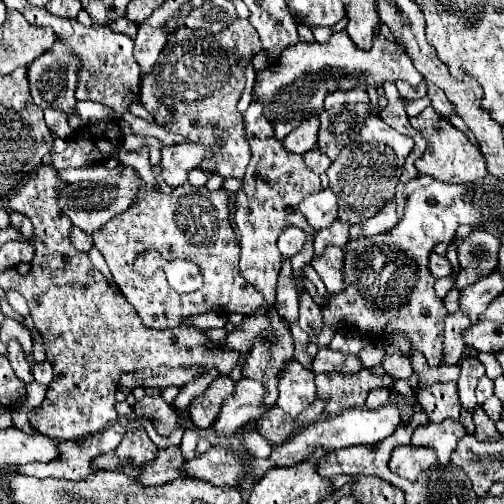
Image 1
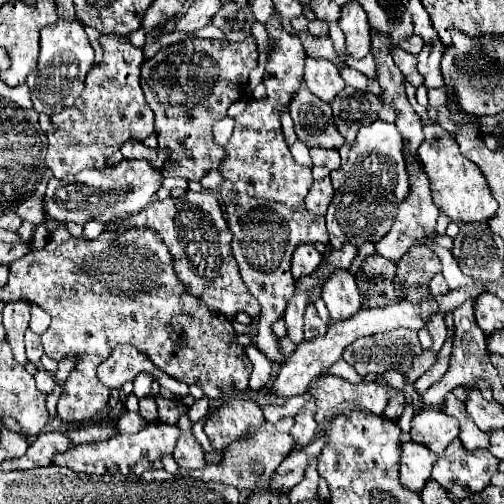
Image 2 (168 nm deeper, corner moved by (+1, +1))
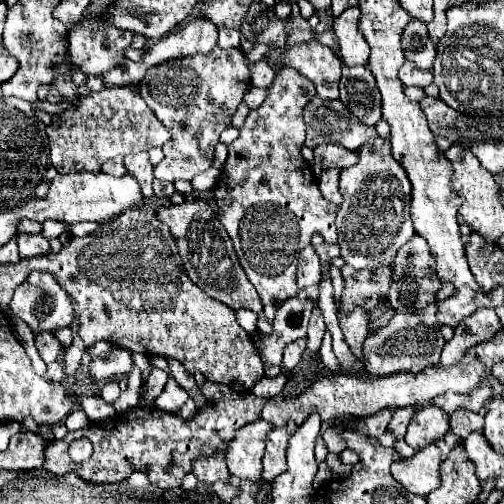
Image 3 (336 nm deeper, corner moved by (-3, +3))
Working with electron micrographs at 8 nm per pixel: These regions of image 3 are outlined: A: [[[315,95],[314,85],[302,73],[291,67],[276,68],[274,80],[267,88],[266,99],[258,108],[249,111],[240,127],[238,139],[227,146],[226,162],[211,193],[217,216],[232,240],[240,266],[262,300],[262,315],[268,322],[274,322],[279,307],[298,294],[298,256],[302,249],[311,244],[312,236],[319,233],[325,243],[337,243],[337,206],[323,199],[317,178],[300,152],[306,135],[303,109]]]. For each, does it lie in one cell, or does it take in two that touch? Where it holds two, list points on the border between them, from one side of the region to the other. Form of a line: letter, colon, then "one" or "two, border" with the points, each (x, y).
A: one

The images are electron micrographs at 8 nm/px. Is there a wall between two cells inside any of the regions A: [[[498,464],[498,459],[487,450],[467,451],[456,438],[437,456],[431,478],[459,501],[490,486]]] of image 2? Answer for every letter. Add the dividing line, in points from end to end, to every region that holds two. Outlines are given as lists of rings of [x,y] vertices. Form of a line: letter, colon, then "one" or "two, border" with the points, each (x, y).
A: one

